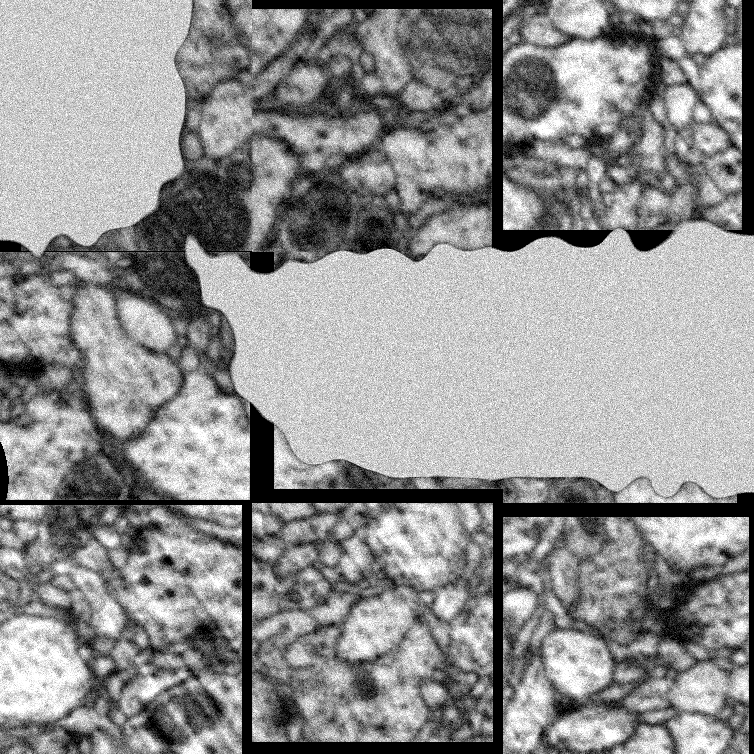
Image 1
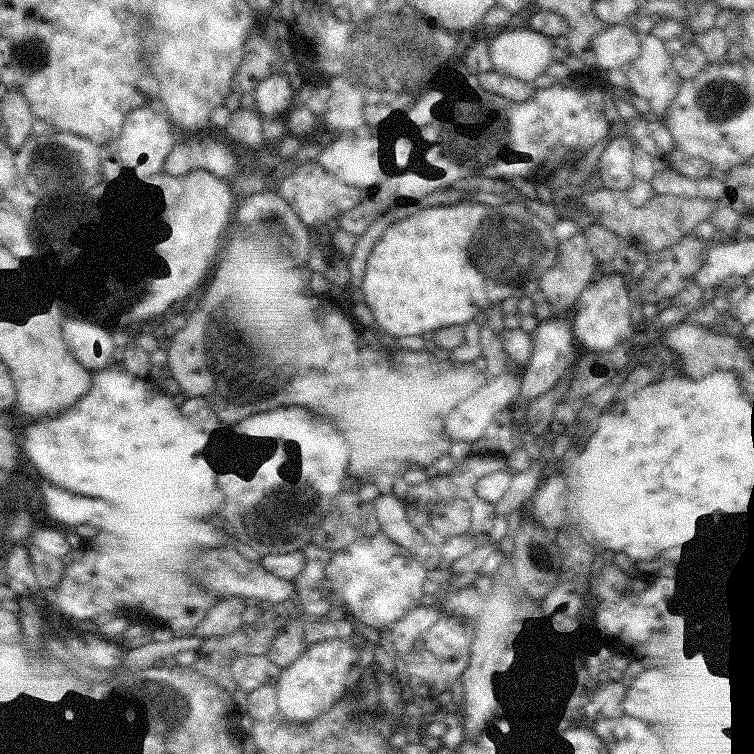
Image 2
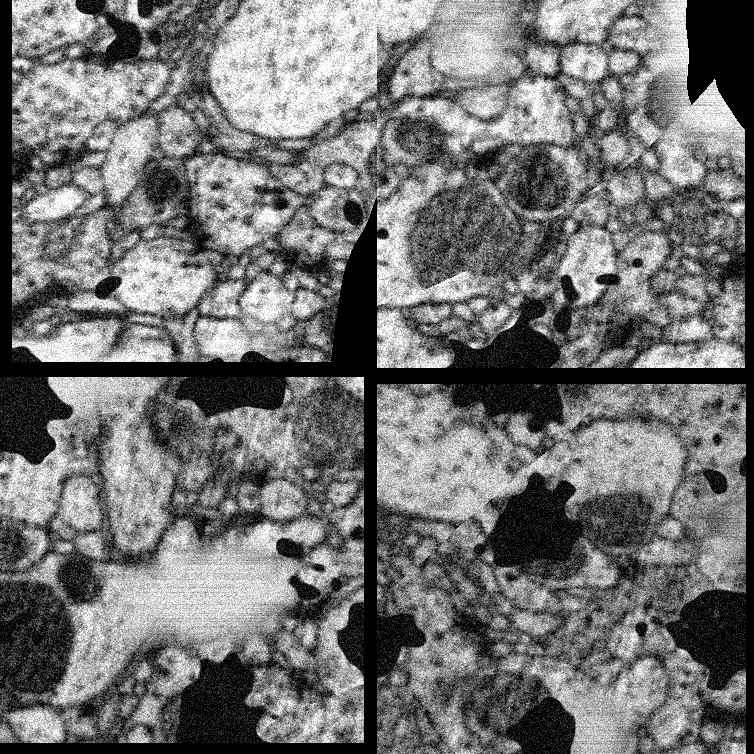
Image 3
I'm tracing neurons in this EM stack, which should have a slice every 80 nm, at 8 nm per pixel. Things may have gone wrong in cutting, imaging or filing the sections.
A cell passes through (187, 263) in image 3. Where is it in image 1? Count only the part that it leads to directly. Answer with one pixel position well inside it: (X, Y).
(580, 665)

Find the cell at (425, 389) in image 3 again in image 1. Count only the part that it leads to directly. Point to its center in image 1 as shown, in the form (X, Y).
(153, 330)

